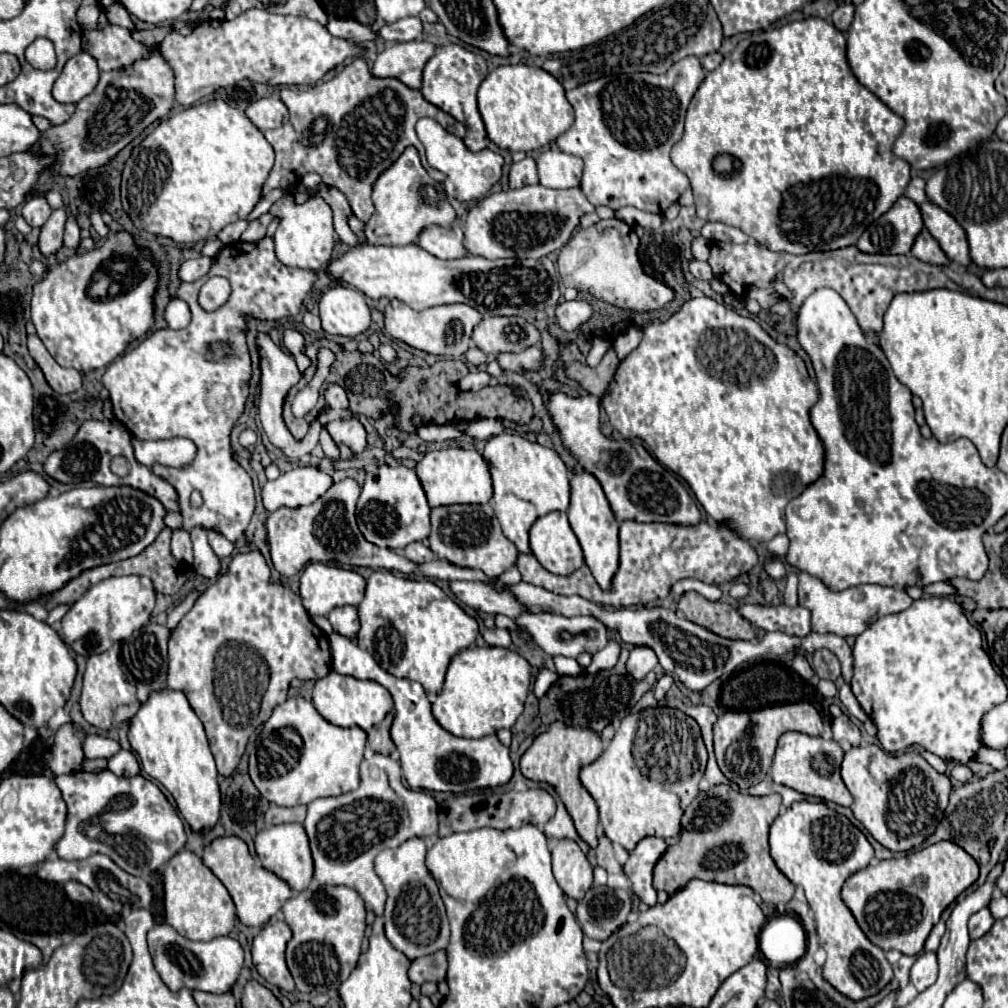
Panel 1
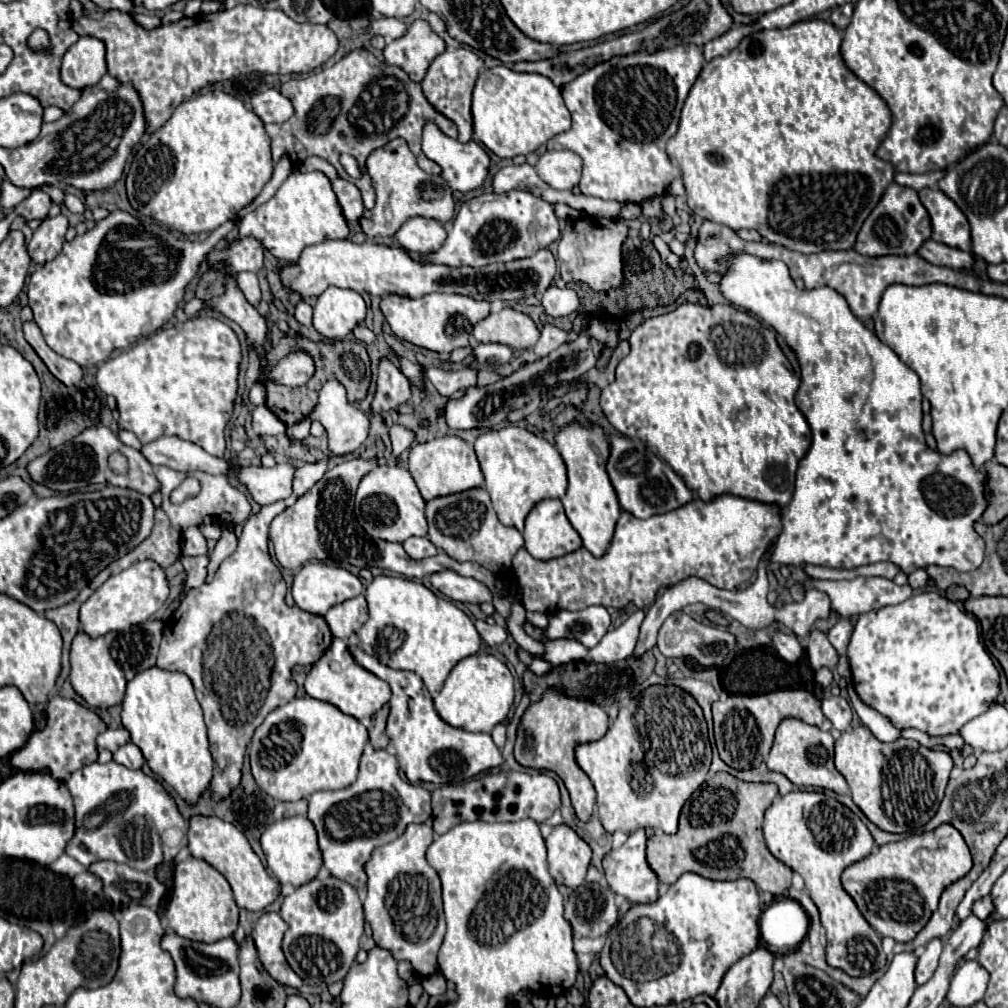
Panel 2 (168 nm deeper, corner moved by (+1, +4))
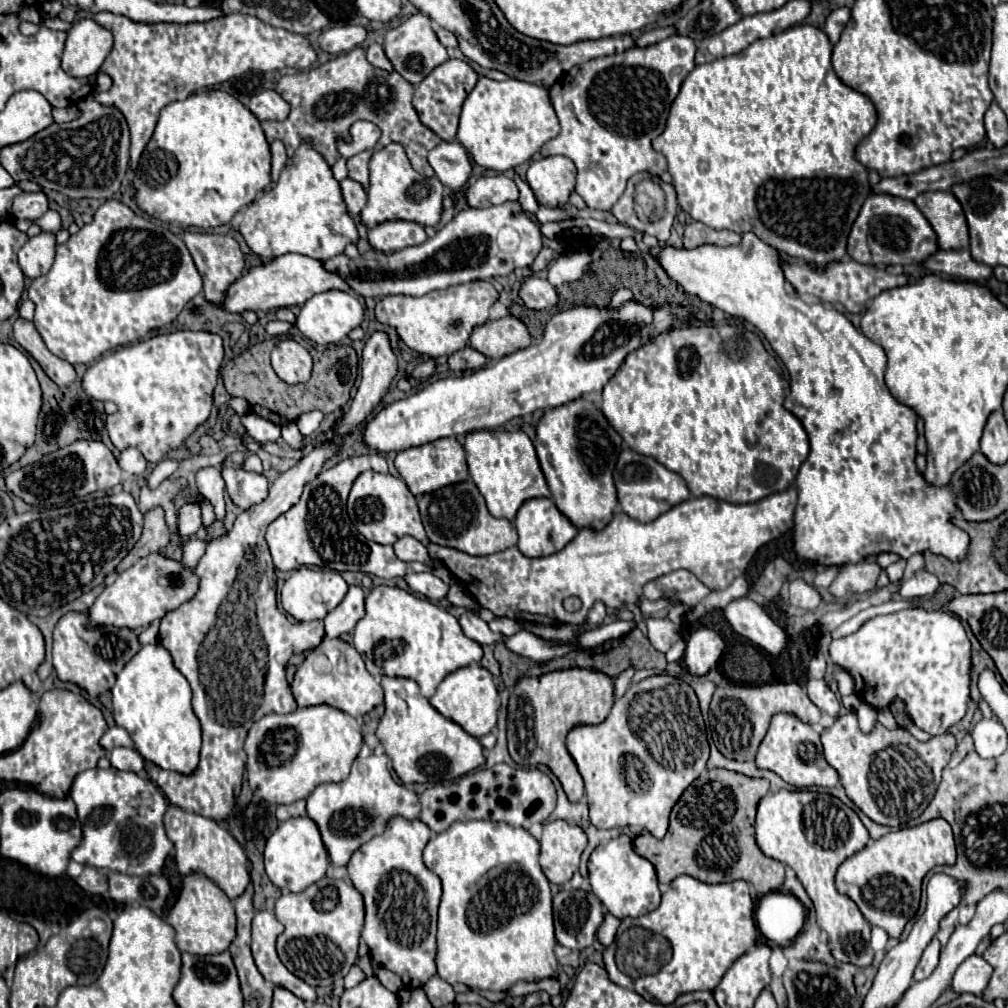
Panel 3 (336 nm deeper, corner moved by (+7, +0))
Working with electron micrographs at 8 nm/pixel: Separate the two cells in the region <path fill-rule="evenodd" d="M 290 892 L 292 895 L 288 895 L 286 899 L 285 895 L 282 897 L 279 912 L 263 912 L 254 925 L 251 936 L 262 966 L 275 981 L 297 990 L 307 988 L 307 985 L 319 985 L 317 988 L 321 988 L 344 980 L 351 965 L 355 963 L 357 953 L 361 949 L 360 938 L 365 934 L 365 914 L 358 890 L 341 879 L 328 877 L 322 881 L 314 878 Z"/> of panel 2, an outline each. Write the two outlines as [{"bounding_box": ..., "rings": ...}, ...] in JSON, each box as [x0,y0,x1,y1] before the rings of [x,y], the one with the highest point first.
[{"bounding_box":[279,877,365,988],"rings":[[[328,877],[322,881],[314,878],[309,883],[292,889],[290,892],[292,895],[288,895],[286,899],[285,895],[282,897],[281,909],[279,909],[279,915],[289,925],[282,942],[287,965],[290,965],[294,973],[302,979],[306,988],[307,985],[319,985],[317,988],[321,988],[344,980],[351,965],[355,963],[357,953],[361,949],[360,938],[365,934],[365,914],[363,902],[358,897],[358,890],[341,879]]]},{"bounding_box":[251,911,304,990],"rings":[[[265,911],[255,923],[251,936],[259,961],[267,973],[283,986],[300,990],[304,987],[302,979],[287,965],[282,949],[283,936],[288,926],[279,912]]]}]

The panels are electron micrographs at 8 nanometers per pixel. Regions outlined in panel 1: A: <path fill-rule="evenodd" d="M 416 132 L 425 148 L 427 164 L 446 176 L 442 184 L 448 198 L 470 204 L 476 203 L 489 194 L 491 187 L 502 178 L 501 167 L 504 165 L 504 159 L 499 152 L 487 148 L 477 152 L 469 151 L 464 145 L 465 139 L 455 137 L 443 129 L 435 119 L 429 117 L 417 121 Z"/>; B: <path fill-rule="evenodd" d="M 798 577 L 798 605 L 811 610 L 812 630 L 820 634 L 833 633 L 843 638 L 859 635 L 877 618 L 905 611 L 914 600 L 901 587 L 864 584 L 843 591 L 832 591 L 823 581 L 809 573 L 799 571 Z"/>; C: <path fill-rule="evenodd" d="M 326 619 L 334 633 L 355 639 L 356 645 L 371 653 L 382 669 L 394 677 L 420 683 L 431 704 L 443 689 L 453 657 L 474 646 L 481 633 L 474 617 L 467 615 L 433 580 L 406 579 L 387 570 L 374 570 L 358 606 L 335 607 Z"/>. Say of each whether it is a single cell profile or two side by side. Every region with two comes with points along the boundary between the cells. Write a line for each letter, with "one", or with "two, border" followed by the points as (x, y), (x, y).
A: one
B: one
C: two, border (358, 606), (359, 627), (355, 638)

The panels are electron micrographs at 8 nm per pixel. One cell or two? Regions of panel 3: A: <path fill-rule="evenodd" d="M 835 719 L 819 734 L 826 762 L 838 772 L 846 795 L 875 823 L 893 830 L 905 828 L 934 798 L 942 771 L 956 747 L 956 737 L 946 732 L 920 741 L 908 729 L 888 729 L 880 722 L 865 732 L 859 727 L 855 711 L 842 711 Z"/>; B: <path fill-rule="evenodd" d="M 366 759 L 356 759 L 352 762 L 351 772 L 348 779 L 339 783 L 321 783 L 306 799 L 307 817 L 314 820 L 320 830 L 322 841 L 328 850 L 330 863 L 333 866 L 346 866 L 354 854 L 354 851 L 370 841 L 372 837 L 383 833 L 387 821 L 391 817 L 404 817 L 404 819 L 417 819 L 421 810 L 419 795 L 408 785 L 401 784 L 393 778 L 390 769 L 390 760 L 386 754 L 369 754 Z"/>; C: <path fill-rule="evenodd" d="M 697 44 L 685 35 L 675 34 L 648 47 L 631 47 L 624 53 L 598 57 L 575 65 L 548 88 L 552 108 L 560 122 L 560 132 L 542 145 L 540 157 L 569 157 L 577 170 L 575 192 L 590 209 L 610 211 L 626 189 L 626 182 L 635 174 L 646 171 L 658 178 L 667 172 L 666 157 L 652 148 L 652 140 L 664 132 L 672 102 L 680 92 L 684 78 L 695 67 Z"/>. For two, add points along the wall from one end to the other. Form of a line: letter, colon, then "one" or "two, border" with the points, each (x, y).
A: one
B: one
C: one

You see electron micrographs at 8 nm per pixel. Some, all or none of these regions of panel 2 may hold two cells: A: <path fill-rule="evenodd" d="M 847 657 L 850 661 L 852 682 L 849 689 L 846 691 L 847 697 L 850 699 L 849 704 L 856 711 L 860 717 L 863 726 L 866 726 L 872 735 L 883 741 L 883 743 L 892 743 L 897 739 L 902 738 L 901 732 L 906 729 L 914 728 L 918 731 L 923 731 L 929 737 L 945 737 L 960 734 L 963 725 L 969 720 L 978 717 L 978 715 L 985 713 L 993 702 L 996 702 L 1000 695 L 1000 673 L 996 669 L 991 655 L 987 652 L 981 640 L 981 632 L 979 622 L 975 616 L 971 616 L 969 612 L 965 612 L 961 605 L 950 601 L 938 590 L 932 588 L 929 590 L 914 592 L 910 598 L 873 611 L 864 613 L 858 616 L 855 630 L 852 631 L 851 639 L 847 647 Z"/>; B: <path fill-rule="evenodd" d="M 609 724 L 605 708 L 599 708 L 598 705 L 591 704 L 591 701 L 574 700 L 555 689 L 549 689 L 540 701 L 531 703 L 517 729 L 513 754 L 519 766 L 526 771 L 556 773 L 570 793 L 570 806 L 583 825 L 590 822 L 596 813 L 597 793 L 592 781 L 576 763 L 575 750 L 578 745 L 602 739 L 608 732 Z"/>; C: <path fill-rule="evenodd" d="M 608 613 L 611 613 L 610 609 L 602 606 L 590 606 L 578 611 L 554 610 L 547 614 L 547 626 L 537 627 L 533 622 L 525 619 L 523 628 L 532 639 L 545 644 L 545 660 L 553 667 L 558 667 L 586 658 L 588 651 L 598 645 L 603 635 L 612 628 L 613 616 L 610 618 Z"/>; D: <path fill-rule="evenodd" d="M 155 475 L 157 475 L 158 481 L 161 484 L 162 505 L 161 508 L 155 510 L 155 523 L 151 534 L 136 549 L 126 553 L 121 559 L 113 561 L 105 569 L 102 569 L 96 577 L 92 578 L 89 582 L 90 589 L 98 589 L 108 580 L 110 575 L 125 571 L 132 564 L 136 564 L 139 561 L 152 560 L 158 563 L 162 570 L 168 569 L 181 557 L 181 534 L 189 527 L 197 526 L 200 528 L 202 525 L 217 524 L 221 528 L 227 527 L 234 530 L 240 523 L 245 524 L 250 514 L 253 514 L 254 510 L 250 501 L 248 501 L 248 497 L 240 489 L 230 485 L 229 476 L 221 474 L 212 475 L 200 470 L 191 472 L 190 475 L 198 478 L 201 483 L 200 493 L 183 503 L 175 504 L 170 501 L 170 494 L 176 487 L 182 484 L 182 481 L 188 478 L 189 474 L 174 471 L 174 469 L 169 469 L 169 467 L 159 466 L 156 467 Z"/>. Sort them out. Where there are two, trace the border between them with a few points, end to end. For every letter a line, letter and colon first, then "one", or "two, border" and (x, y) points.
A: two, border (851, 686), (854, 692), (866, 704), (883, 714), (900, 732)
B: one
C: two, border (545, 644), (549, 640), (575, 639), (589, 649)
D: two, border (160, 509), (169, 522), (181, 533)

